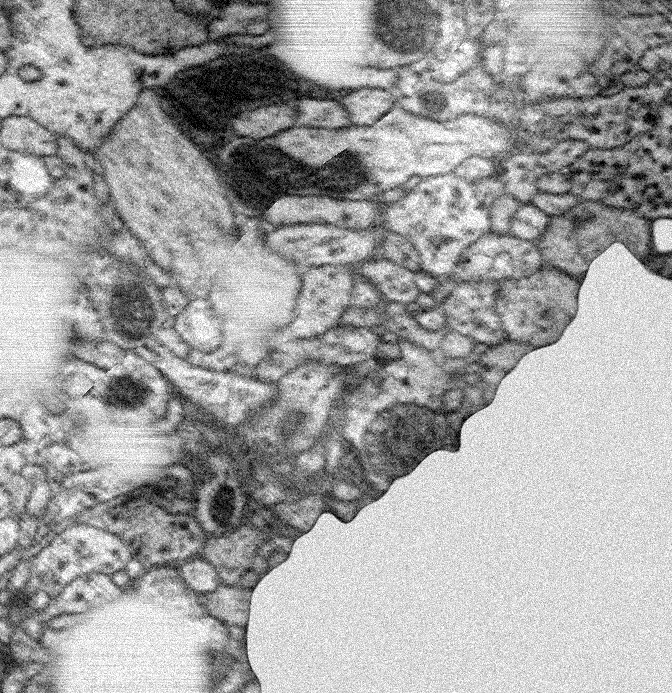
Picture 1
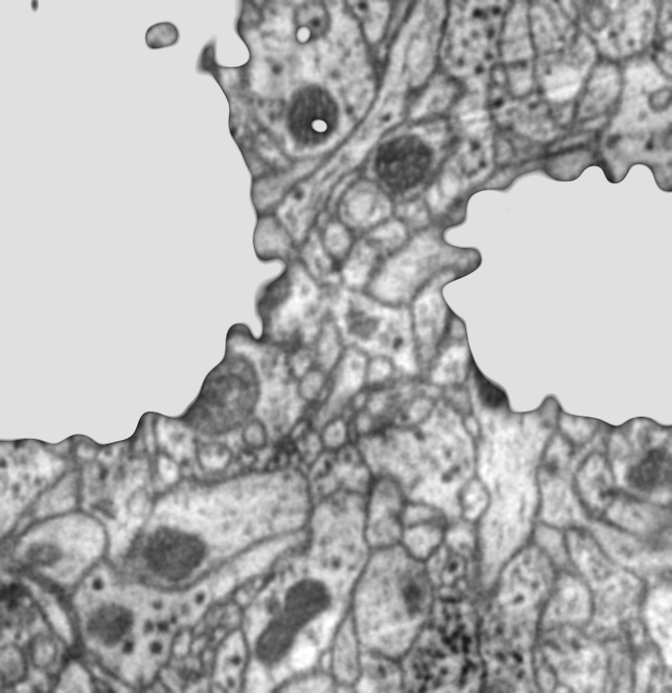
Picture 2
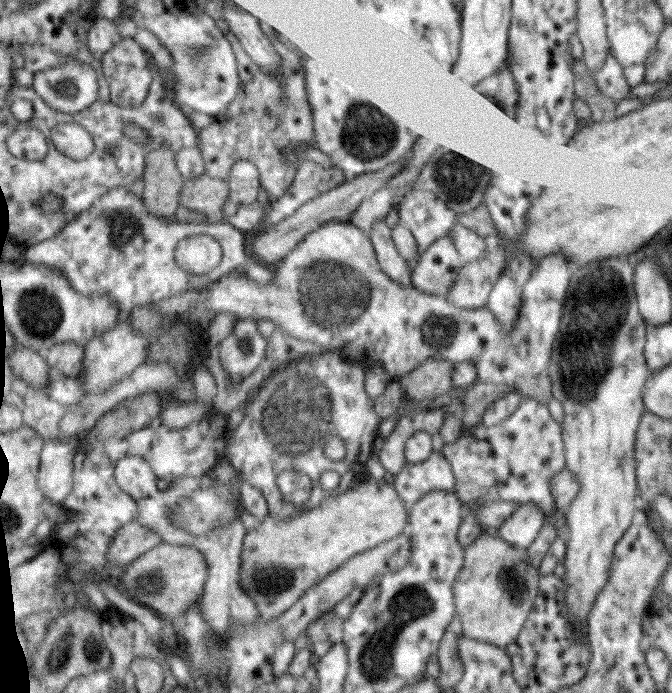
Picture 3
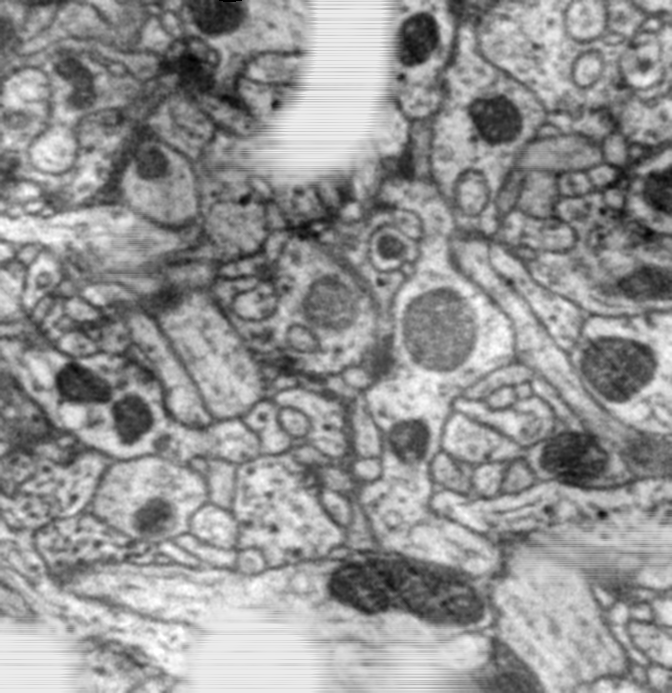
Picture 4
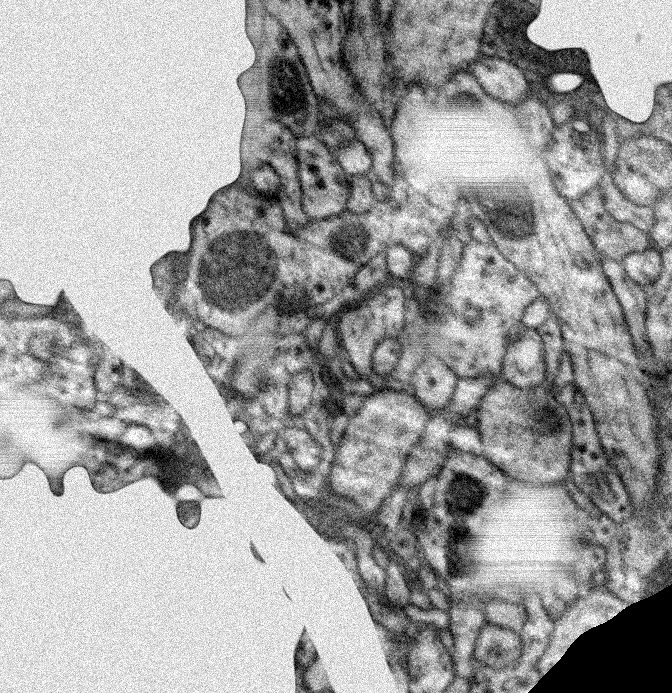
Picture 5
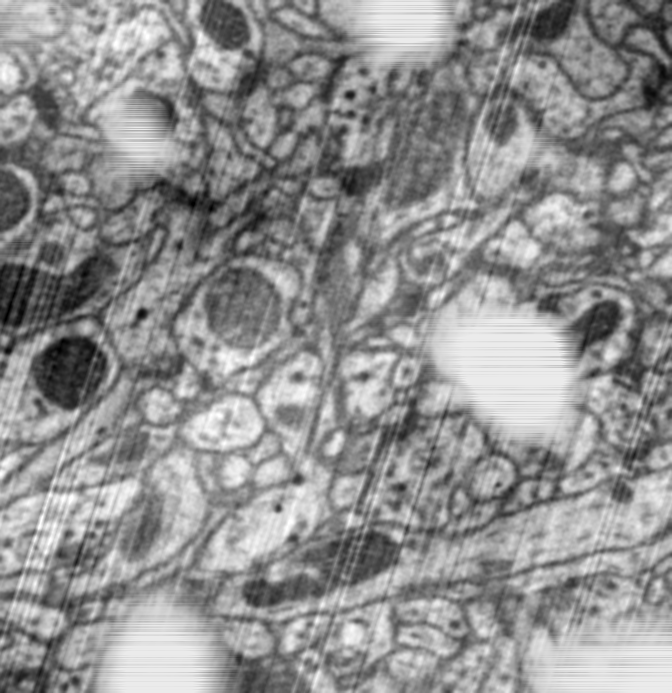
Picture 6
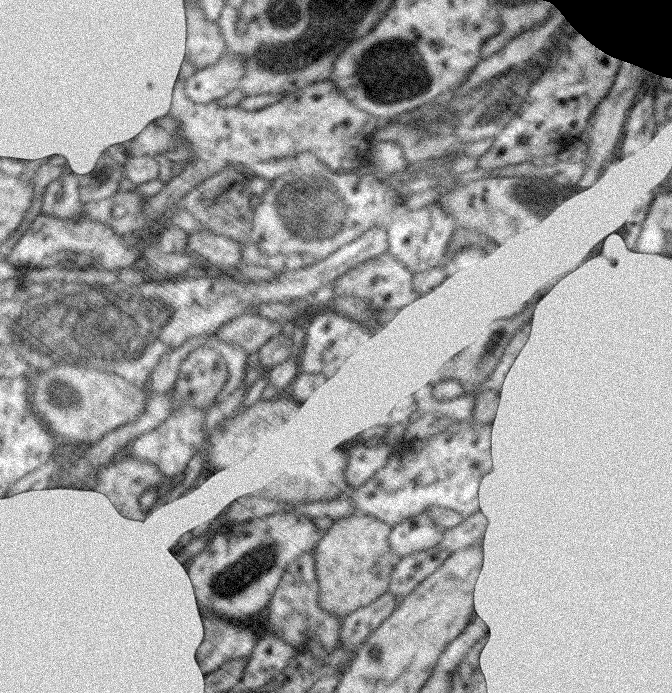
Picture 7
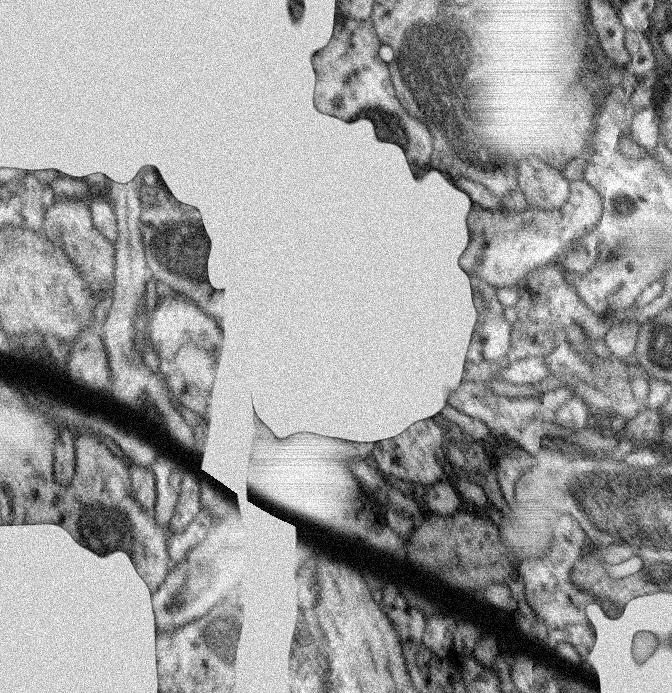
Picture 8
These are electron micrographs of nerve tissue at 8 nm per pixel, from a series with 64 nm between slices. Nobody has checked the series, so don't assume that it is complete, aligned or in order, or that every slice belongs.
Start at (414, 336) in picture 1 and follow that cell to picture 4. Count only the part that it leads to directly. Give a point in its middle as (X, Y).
(366, 435)

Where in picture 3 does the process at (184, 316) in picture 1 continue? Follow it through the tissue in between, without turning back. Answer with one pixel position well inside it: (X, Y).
(426, 216)

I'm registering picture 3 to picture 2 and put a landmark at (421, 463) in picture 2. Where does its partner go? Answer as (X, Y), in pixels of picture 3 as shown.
(512, 459)

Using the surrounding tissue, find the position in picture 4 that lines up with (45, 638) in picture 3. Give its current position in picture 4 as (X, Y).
(82, 50)

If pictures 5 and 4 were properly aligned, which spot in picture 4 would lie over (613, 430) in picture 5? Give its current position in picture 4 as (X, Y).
(113, 571)

